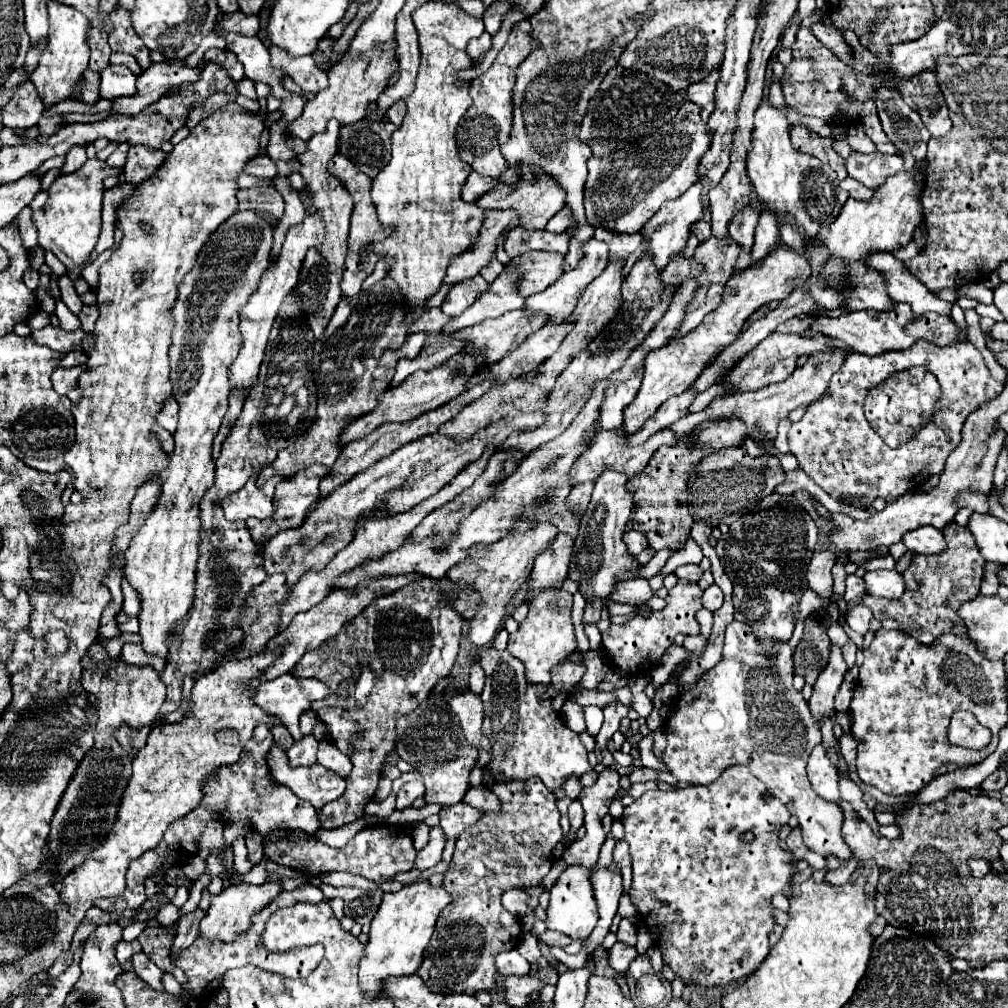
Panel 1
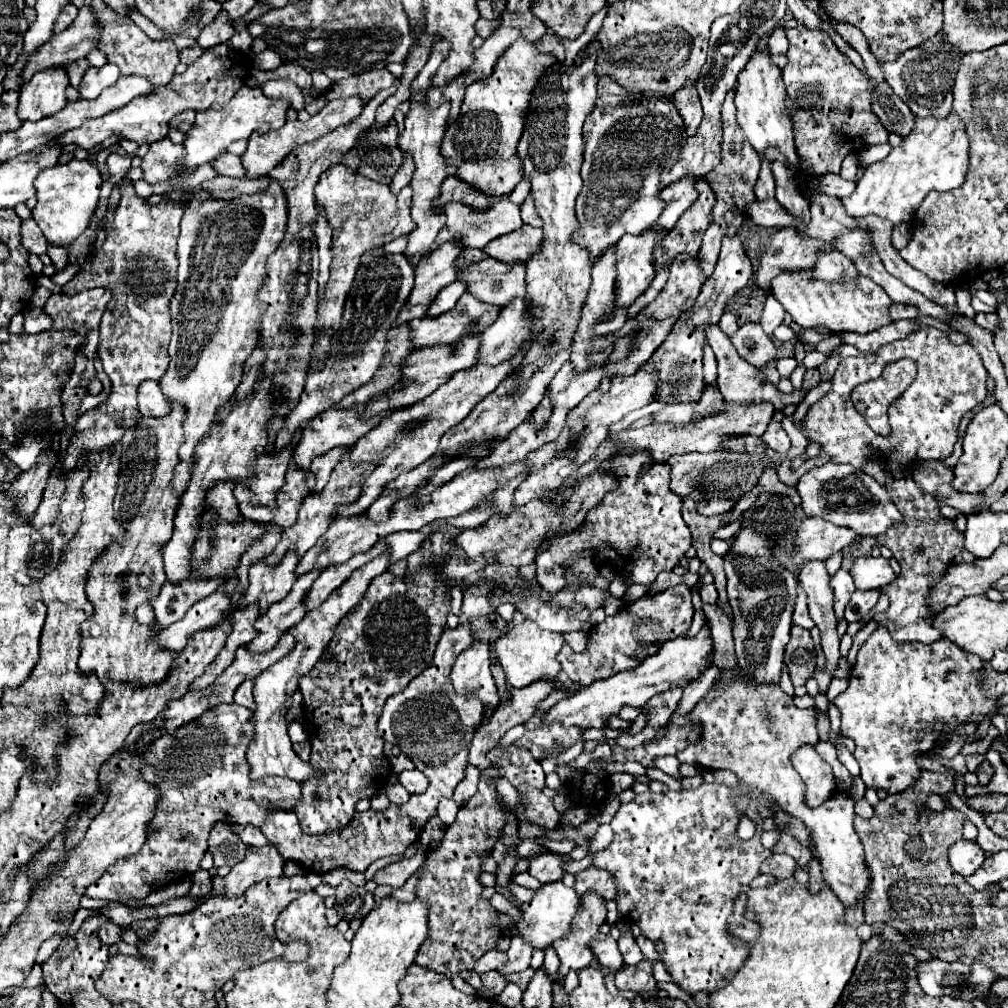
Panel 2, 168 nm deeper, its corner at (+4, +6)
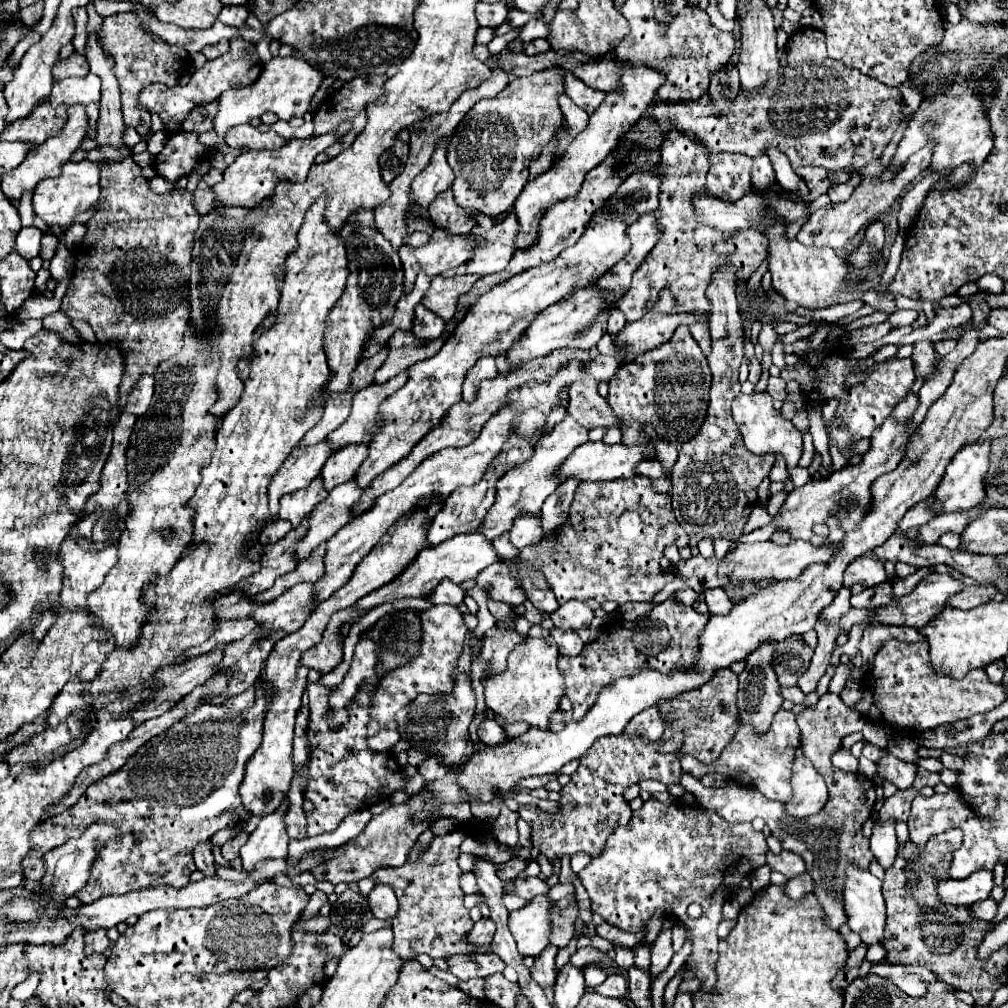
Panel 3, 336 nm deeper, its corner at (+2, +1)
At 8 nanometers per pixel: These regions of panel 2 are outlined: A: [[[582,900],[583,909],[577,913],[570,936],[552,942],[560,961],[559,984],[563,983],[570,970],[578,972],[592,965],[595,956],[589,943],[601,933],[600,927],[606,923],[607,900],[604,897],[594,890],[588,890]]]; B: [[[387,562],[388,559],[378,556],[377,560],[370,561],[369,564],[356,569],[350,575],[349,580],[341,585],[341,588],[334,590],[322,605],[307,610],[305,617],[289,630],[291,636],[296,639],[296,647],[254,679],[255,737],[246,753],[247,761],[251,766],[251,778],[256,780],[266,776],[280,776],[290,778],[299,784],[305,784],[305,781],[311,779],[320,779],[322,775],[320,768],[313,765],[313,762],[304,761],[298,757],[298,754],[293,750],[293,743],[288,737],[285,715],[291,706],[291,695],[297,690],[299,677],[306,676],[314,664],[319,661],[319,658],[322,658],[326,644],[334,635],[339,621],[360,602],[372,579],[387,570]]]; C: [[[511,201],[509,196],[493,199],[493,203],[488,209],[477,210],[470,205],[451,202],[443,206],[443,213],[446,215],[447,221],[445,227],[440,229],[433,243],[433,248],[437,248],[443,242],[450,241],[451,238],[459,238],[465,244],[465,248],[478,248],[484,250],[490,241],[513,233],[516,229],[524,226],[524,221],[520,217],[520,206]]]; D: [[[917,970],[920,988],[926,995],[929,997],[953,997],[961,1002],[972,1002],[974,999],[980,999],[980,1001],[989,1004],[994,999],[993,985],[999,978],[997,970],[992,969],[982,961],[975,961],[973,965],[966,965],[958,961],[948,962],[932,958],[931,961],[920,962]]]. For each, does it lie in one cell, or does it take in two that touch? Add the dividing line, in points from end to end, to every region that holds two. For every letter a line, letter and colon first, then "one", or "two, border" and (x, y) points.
A: one
B: one
C: one
D: one

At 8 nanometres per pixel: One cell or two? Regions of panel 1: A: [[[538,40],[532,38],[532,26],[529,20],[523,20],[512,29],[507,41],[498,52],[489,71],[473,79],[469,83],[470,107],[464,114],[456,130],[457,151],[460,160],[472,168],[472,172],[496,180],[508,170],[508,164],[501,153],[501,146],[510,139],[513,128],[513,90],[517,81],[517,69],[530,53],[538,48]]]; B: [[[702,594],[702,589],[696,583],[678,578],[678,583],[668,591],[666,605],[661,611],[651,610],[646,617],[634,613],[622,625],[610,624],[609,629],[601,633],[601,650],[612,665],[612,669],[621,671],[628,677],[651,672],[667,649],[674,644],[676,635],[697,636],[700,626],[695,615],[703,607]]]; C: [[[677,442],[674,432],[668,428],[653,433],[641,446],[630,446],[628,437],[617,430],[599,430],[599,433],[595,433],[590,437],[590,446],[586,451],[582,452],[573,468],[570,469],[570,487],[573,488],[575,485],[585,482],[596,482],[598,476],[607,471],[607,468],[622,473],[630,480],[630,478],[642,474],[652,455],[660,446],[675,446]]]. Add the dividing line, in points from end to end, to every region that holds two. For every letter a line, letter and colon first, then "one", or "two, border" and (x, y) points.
A: one
B: one
C: one

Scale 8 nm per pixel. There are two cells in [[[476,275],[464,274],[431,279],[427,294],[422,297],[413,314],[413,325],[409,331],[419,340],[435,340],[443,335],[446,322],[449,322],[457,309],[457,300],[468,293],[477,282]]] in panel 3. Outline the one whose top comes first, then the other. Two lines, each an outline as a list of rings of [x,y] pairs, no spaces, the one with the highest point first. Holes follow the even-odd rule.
[[[464,274],[443,278],[441,275],[431,279],[427,294],[422,297],[421,303],[427,310],[449,322],[457,309],[457,300],[468,293],[472,285],[477,282],[476,275]]]
[[[422,303],[416,306],[413,314],[413,325],[409,331],[419,340],[435,340],[443,335],[446,322],[424,307]]]

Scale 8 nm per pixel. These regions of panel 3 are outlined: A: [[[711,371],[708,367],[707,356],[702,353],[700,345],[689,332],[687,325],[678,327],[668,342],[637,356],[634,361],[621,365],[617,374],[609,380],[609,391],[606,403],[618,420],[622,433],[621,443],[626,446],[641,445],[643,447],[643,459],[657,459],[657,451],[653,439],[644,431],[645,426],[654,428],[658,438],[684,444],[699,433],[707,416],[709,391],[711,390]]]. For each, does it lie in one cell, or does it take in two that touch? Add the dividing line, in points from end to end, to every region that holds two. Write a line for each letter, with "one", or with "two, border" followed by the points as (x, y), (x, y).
A: one

